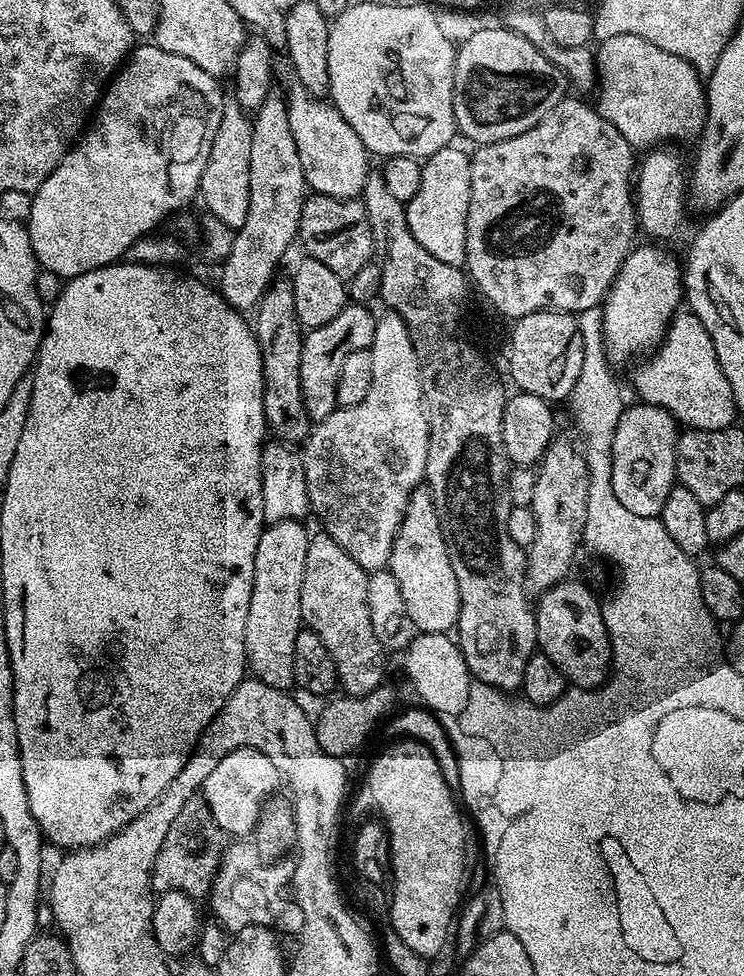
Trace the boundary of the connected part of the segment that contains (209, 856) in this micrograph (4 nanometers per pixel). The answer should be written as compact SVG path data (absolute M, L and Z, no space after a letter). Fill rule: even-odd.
M192 796L182 806L182 810L174 818L170 830L166 833L166 842L162 842L162 850L156 859L152 872L152 887L157 893L182 891L189 896L207 897L212 891L212 880L220 868L220 859L224 856L226 837L222 826L214 820L203 796Z

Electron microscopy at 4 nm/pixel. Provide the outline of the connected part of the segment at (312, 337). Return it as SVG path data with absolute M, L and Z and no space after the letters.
M349 303L326 326L311 329L303 337L301 352L301 394L305 410L312 422L324 420L338 406L338 374L342 371L344 360L354 350L371 348L377 317L367 312L363 303Z

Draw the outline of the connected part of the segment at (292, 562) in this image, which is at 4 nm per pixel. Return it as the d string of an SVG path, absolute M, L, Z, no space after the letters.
M276 520L260 533L254 558L254 582L250 610L246 614L244 650L251 675L272 688L293 687L294 642L302 630L300 599L302 574L306 570L306 550L310 532L296 520Z

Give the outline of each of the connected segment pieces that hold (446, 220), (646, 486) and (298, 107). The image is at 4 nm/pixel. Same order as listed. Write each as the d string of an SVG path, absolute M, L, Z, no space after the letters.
M449 146L438 150L433 156L427 157L427 159L423 161L424 169L422 170L422 182L418 185L418 194L414 194L414 198L410 198L410 202L406 206L406 222L410 226L410 234L414 234L418 246L422 246L422 250L429 252L433 261L439 262L444 266L452 266L448 264L463 265L468 258L466 254L466 214L470 210L470 156L467 151L464 153L462 149L456 147L457 146Z
M635 402L621 411L615 428L611 429L612 445L612 485L616 503L622 505L625 512L638 514L642 520L651 516L659 517L662 506L666 502L666 494L677 483L676 479L676 437L678 421L667 412L652 407L651 404Z
M293 82L286 95L286 107L290 134L294 136L294 146L298 146L298 158L302 158L305 185L313 193L337 196L340 200L359 197L370 171L370 153L336 105Z

